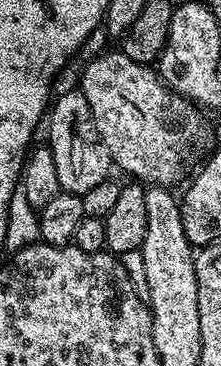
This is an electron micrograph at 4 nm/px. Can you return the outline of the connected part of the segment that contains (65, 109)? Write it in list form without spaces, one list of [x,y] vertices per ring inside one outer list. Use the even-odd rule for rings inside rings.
[[[73,90],[56,96],[54,103],[50,108],[50,115],[46,120],[46,128],[48,124],[48,140],[46,140],[46,147],[54,154],[54,166],[58,169],[58,182],[61,189],[66,192],[75,192],[83,194],[86,190],[90,190],[93,186],[98,186],[98,182],[109,179],[110,173],[113,171],[114,165],[112,162],[112,155],[106,151],[103,144],[97,142],[95,139],[87,140],[82,133],[79,132],[80,123],[89,119],[88,103],[86,98],[79,90]]]

